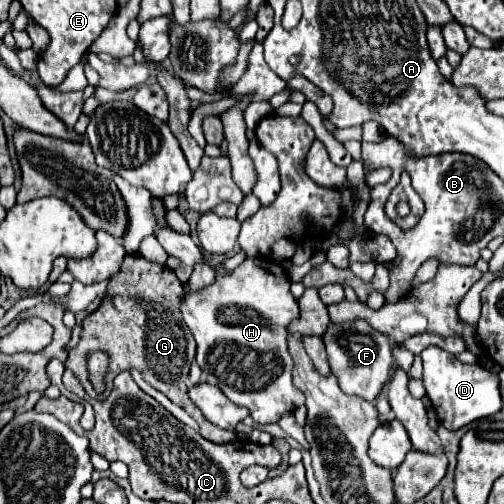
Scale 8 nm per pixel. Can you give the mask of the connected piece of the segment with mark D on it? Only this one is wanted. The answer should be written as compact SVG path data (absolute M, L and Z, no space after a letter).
M438 347L424 349L420 357L424 365L422 381L426 387L426 395L438 413L440 425L444 425L446 429L456 431L476 419L490 417L502 409L496 373L484 369L482 365L464 365L452 353Z

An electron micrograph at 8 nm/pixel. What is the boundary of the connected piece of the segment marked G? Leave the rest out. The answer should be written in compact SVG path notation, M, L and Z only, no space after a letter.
M126 255L118 273L110 277L110 283L106 287L106 297L102 299L100 307L86 315L82 319L82 335L80 343L68 353L66 367L72 369L76 379L82 383L84 391L90 397L96 397L96 391L92 389L88 381L88 373L84 369L84 357L86 351L108 351L110 355L110 371L106 377L106 391L102 397L106 397L112 389L112 381L118 373L128 369L138 369L142 377L152 383L158 391L162 391L172 403L184 407L200 425L200 435L212 443L232 443L236 441L236 435L232 431L222 431L210 421L204 419L202 413L198 413L196 405L188 399L188 387L186 377L190 373L190 365L196 355L196 343L194 337L184 325L182 313L180 313L180 297L182 297L182 283L174 275L172 269L166 265L152 263L144 259L142 255Z

